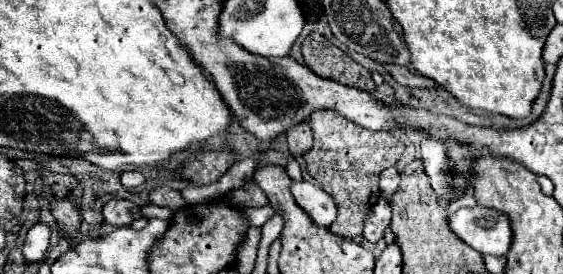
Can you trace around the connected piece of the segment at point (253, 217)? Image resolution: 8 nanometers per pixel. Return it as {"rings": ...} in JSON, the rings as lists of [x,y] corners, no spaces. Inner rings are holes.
{"rings":[[[264,206],[264,208],[240,208],[242,216],[246,218],[248,226],[262,226],[266,220],[270,220],[274,216],[274,208],[272,206]]]}

